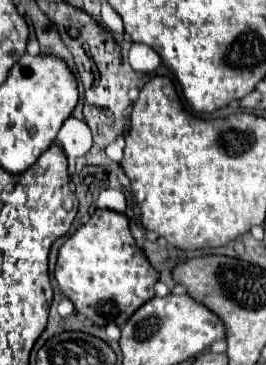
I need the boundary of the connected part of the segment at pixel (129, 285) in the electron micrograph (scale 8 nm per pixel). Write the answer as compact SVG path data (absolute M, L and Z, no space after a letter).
M97 209L91 219L81 225L59 249L59 259L57 259L57 269L55 269L55 279L65 293L75 303L75 309L79 315L91 319L95 325L107 325L115 323L119 327L125 325L125 321L155 295L155 283L159 279L159 271L151 267L147 261L143 249L135 243L129 227L129 217L123 213L115 213L109 209Z

